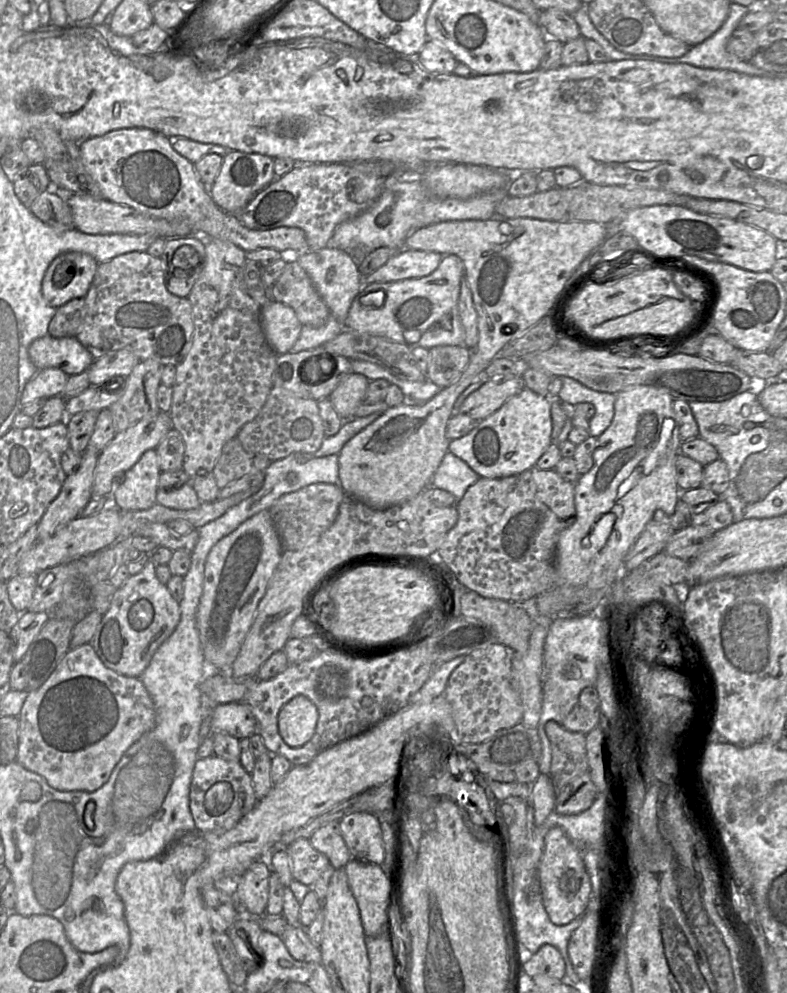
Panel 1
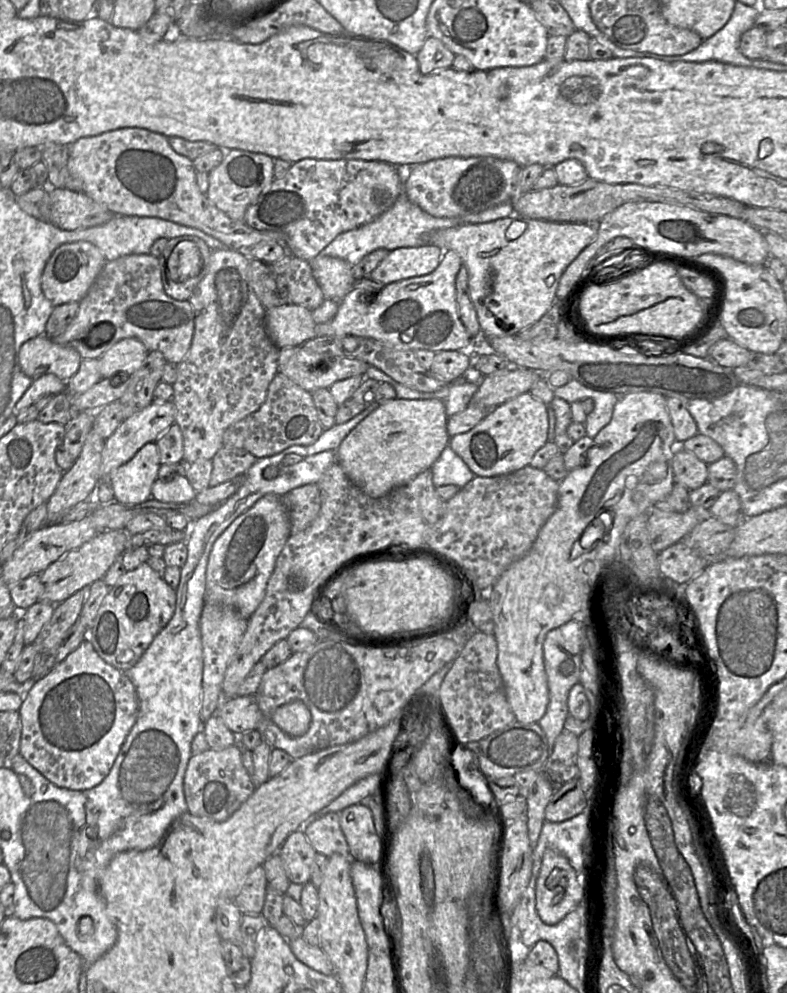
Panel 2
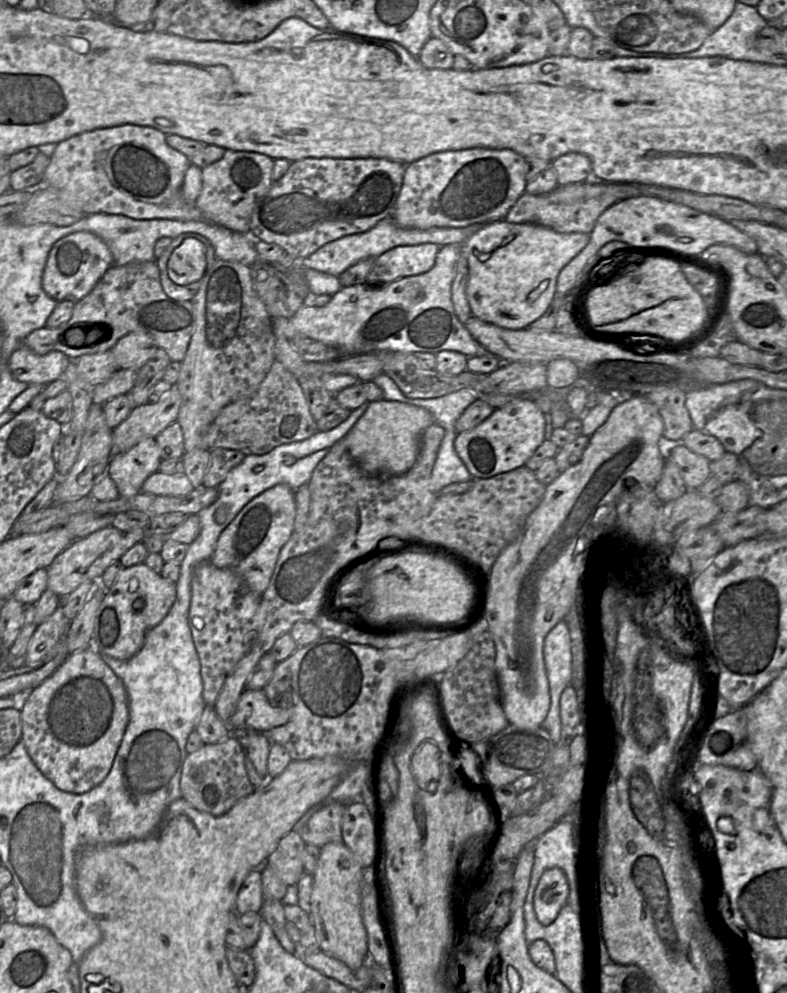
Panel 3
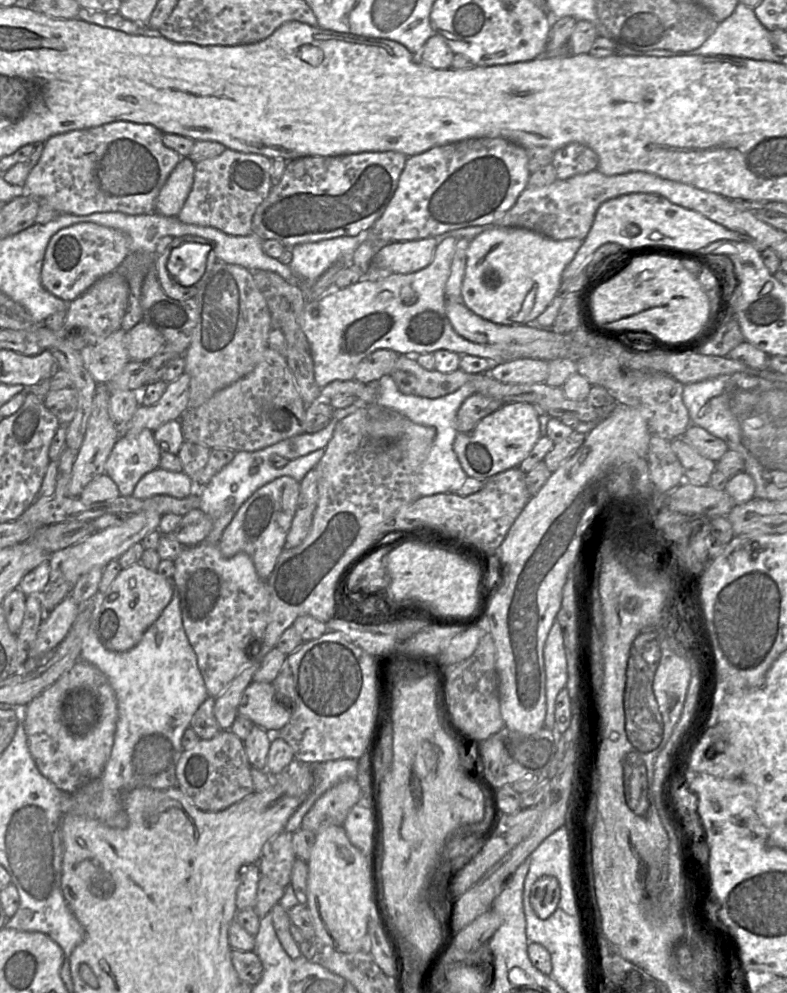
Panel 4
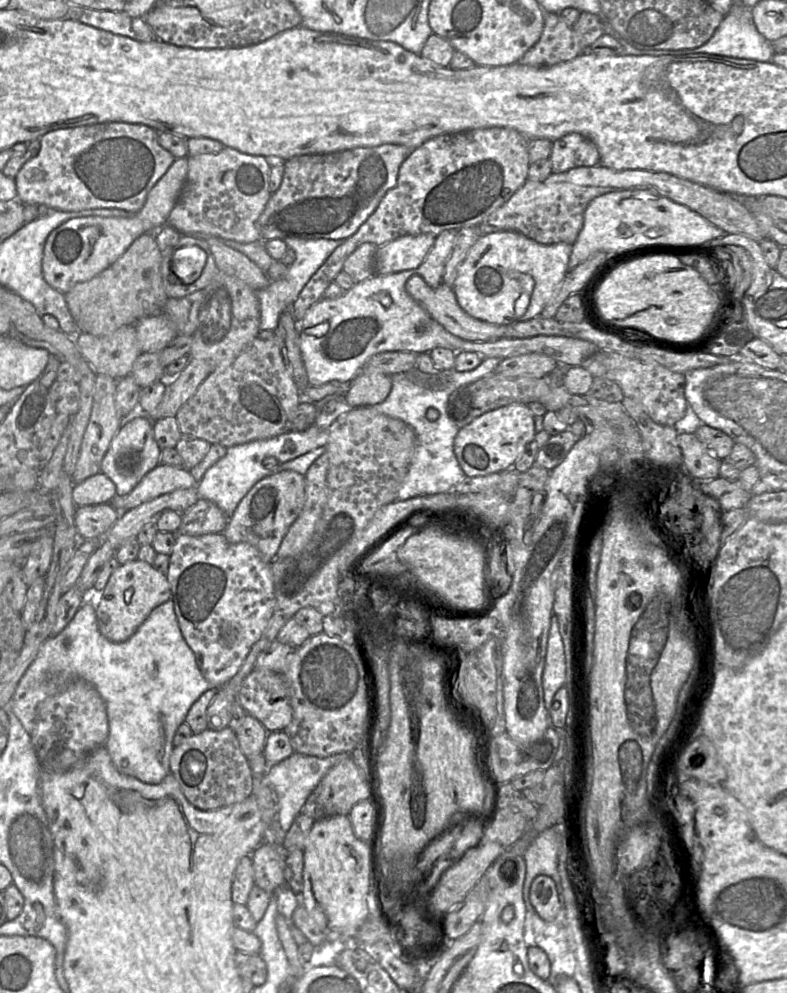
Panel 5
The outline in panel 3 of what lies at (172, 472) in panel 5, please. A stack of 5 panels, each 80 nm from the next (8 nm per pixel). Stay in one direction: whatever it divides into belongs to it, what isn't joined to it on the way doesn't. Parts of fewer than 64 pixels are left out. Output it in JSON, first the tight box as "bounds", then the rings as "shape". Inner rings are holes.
{"bounds":[141,471,195,497],"shape":[[[157,471],[144,481],[141,493],[182,497],[191,493],[194,489],[195,487],[184,473],[170,475]]]}

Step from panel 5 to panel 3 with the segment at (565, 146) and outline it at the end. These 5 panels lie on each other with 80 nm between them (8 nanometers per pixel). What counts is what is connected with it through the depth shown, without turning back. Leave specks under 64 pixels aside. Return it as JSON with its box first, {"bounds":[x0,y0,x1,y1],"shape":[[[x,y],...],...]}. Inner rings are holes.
{"bounds":[551,153,592,186],"shape":[[[581,153],[564,154],[553,160],[551,167],[557,174],[560,186],[580,183],[592,177],[592,162],[587,155]]]}

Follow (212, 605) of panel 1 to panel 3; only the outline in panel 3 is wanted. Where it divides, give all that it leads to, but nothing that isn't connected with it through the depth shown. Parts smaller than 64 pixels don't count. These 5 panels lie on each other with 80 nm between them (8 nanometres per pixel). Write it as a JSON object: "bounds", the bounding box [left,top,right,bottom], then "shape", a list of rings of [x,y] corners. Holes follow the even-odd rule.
{"bounds":[210,484,296,595],"shape":[[[277,484],[252,499],[237,514],[218,538],[210,562],[217,568],[228,569],[238,575],[253,592],[262,595],[267,589],[279,554],[294,531],[296,516],[295,490],[286,484]]]}

